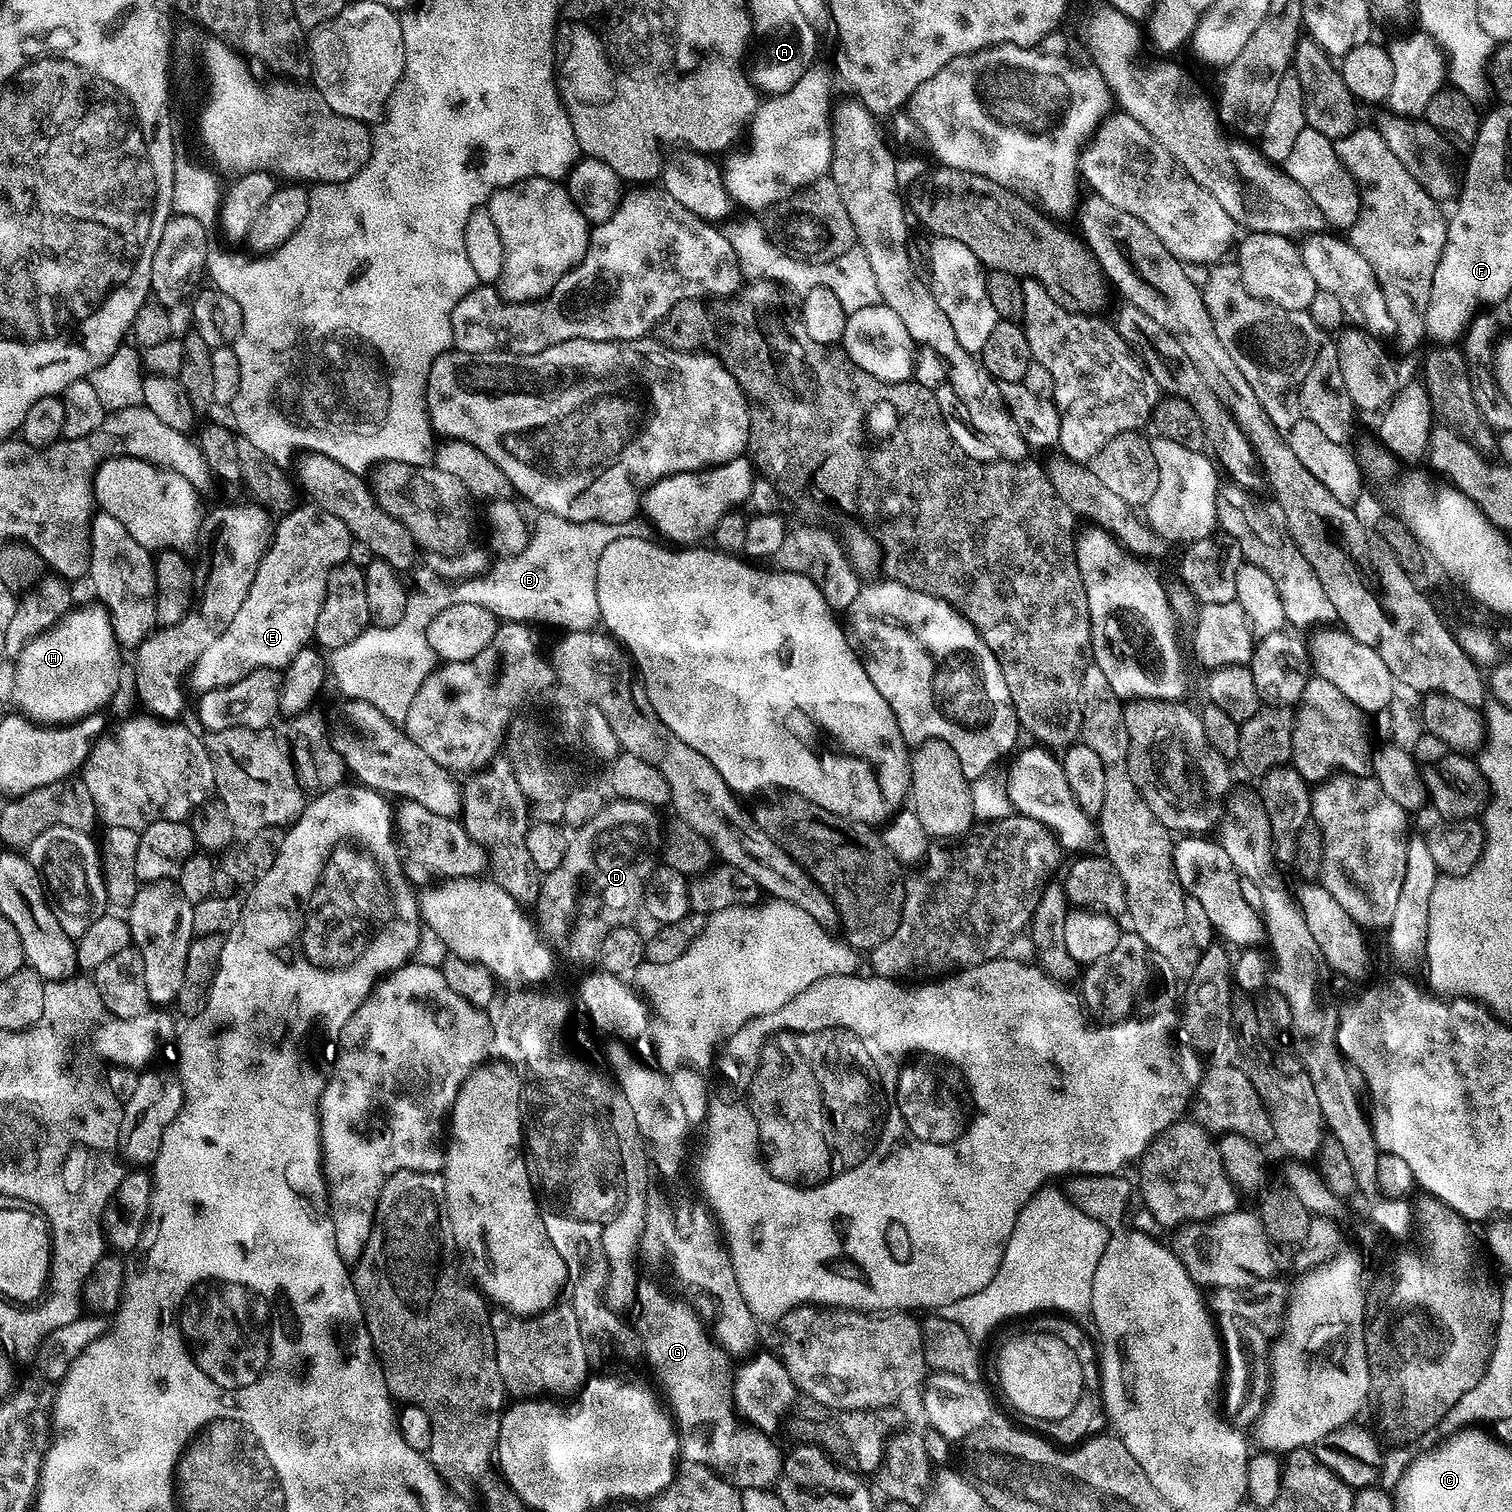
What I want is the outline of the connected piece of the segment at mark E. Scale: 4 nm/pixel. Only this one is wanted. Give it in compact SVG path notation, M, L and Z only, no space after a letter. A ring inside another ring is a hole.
M311 502L301 503L292 511L283 513L272 533L268 553L258 566L258 574L254 574L254 582L250 582L250 594L246 594L242 610L234 614L234 622L230 622L230 626L222 635L214 638L212 647L207 648L190 669L192 684L197 688L197 693L209 692L211 688L225 688L228 684L238 682L256 668L283 669L292 661L294 654L309 647L316 634L318 610L322 610L322 598L326 594L330 570L334 565L347 561L352 540L350 530L346 530L342 518L326 514L326 510L317 508Z

